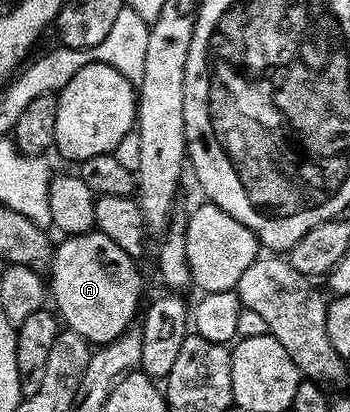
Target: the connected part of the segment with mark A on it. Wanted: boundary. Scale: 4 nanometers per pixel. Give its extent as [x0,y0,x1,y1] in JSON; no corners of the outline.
[50,231,144,347]

